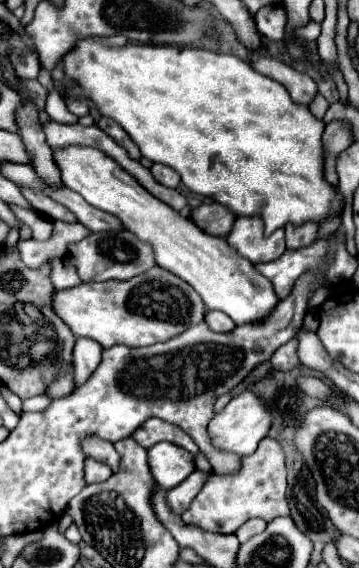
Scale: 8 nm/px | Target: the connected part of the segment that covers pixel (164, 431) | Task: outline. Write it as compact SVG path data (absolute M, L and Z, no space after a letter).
M149 418L141 428L137 428L133 432L133 438L143 446L143 448L151 448L155 446L155 442L173 442L185 450L189 450L191 454L197 454L199 448L193 442L191 436L185 436L185 432L181 428L177 428L175 424L167 424L163 420L157 418Z

